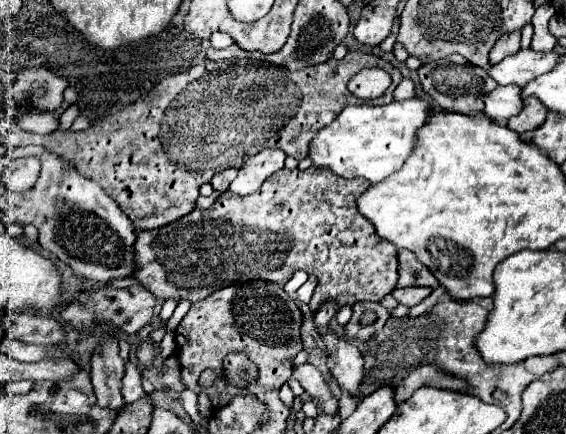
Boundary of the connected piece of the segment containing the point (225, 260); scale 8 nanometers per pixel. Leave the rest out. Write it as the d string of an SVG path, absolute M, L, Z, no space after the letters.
M281 168L249 196L235 196L225 192L209 210L193 210L167 226L155 230L139 230L135 278L157 298L199 302L215 290L245 280L267 280L285 286L295 270L305 270L307 274L319 278L317 290L309 302L313 312L329 298L335 298L341 306L353 306L359 300L381 302L397 288L399 260L397 246L385 238L379 238L373 224L357 210L357 198L367 188L367 180L341 178L329 168Z

